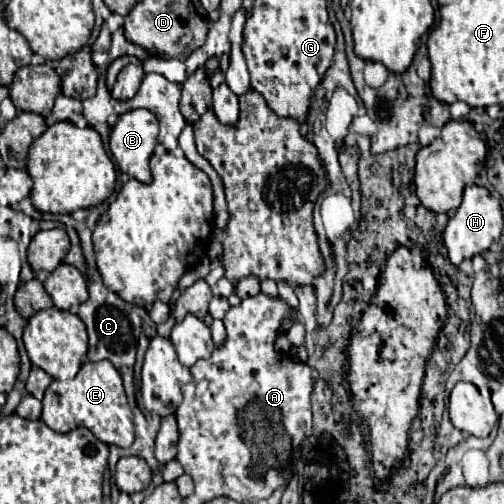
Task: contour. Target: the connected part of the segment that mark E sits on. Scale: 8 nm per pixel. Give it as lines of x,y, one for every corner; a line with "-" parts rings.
86,361
74,379
52,381
44,393
42,405
42,421
56,433
68,433
76,427
86,427
108,445
130,447
134,441
132,411
122,387
122,377
110,361

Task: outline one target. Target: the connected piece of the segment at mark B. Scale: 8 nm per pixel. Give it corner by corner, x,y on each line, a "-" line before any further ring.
134,109
118,117
110,131
110,151
120,169
130,177
148,183
150,155
156,145
158,121
148,109

